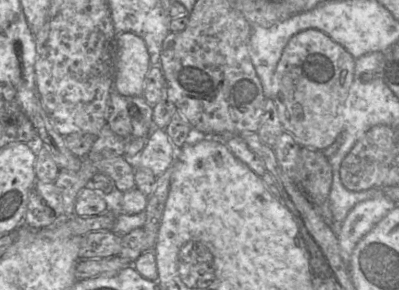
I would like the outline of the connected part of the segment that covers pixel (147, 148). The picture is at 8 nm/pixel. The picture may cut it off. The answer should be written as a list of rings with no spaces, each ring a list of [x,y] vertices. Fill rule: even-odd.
[[[154,128],[142,151],[133,157],[127,157],[127,162],[134,169],[139,166],[147,167],[158,177],[174,163],[176,152],[177,149],[165,129]]]

